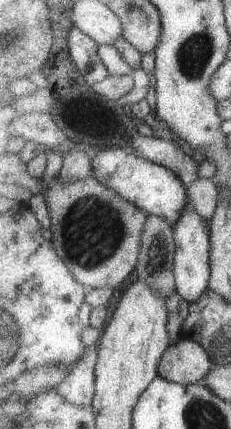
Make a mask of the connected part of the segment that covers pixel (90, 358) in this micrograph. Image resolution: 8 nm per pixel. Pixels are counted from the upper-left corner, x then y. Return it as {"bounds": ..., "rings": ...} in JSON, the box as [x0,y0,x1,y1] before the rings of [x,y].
{"bounds":[54,347,99,407],"rings":[[[98,347],[88,348],[67,377],[54,388],[71,404],[82,407],[93,405],[96,393],[95,369],[99,358],[98,352]]]}

